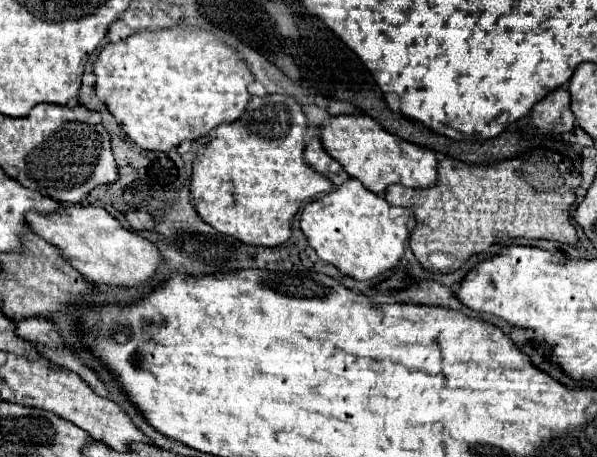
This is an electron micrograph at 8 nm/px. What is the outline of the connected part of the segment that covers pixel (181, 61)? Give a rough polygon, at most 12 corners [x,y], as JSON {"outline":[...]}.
{"outline":[[184,25],[108,43],[94,89],[146,151],[236,121],[252,71]]}

